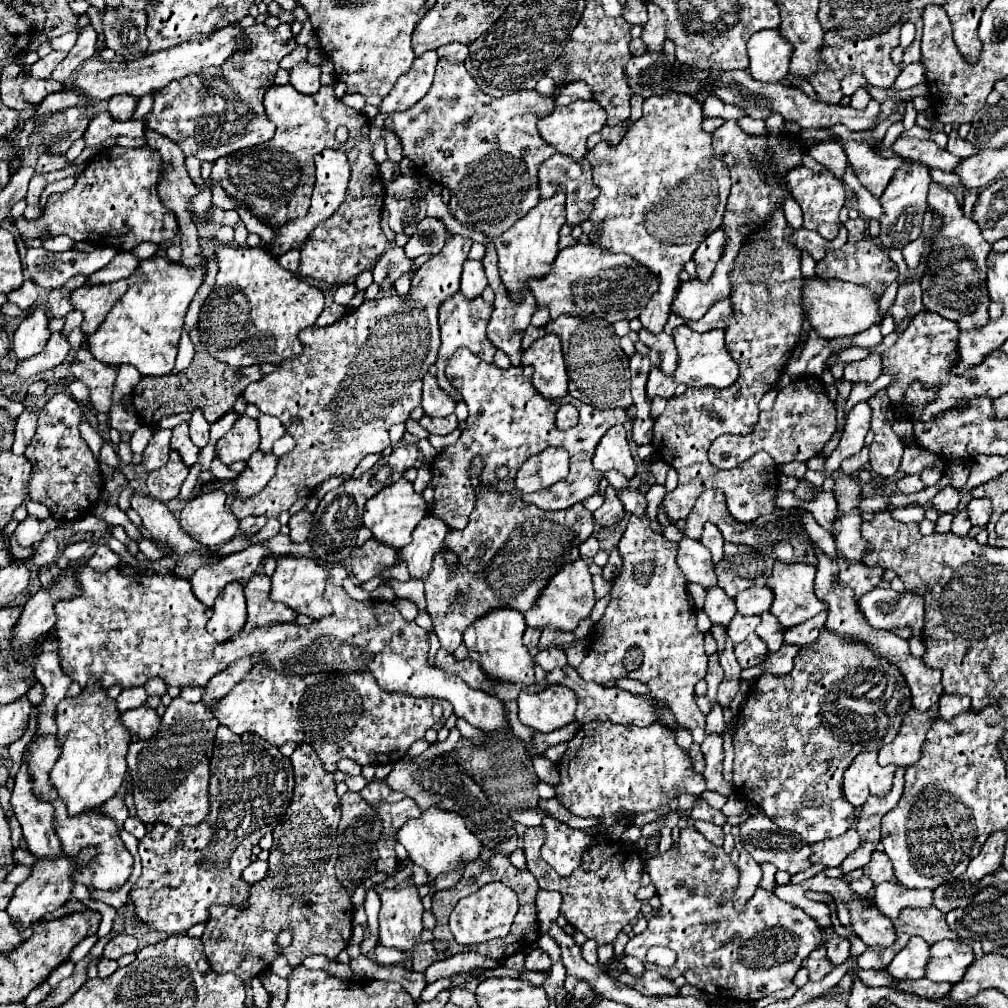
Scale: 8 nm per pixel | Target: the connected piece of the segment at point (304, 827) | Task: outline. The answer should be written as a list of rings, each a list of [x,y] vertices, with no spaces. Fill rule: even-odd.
[[[299,745],[291,755],[291,763],[295,771],[295,791],[283,821],[273,833],[267,875],[251,885],[245,907],[211,905],[211,917],[201,937],[211,967],[217,973],[235,973],[243,979],[248,1007],[254,1004],[251,979],[269,971],[277,955],[285,955],[293,967],[315,953],[335,959],[351,939],[353,891],[347,891],[335,877],[335,839],[341,809],[333,775],[325,771],[311,745]],[[285,929],[293,931],[295,939],[287,949],[279,951],[275,939]]]

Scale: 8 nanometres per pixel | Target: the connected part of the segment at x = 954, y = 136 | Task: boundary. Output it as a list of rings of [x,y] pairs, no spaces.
[[[953,129],[951,133],[949,133],[949,143],[947,143],[947,147],[945,147],[949,153],[953,153],[953,155],[957,155],[957,157],[971,157],[971,155],[975,155],[977,153],[977,149],[969,143],[969,141],[965,141],[965,139],[961,139],[959,137],[959,133]]]

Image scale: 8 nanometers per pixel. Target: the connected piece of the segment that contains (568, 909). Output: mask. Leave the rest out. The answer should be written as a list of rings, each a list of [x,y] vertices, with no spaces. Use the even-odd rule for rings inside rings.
[[[527,827],[523,833],[523,851],[527,859],[527,869],[537,877],[541,889],[555,889],[563,895],[561,913],[573,925],[573,929],[587,935],[587,939],[595,939],[597,945],[613,943],[619,931],[629,925],[633,917],[641,911],[641,901],[635,897],[639,889],[639,881],[643,875],[643,859],[641,851],[625,841],[599,841],[589,845],[587,853],[583,853],[579,869],[569,877],[557,877],[557,873],[541,859],[541,847],[545,843],[543,827]]]

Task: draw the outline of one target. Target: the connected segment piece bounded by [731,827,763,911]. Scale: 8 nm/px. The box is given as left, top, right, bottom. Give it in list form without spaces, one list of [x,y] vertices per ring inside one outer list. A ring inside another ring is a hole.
[[[733,827],[733,837],[735,837],[735,849],[739,851],[739,861],[737,861],[737,869],[739,869],[739,885],[735,891],[735,909],[743,909],[745,903],[755,895],[755,889],[759,887],[759,881],[763,877],[761,867],[751,861],[751,857],[747,857],[747,851],[741,845],[741,837],[739,837],[739,829]]]

